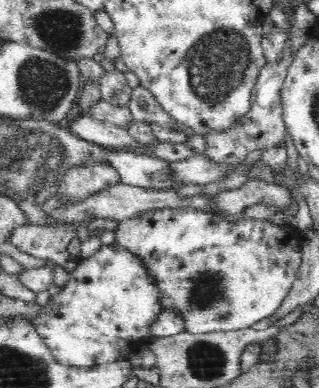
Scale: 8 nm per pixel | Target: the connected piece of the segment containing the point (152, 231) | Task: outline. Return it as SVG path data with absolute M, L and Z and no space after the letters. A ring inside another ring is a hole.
M162 209L147 211L141 217L127 219L117 225L114 233L115 244L139 258L143 271L151 278L159 306L183 319L183 332L193 335L213 332L241 331L253 327L257 321L272 316L280 307L293 285L301 263L301 251L287 251L289 233L285 226L259 219L225 221L220 217Z

